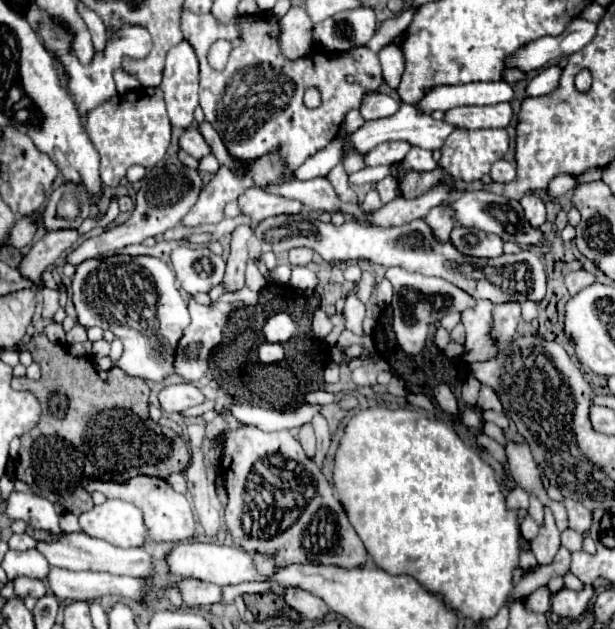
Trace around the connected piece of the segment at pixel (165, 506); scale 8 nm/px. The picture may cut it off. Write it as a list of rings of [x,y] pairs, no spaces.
[[[136,476],[130,478],[124,484],[118,482],[100,482],[100,480],[92,480],[86,486],[86,492],[94,494],[94,492],[102,492],[108,498],[120,498],[120,500],[128,500],[134,502],[142,512],[144,512],[144,522],[148,526],[148,534],[150,540],[156,542],[182,542],[182,540],[190,540],[194,538],[194,512],[192,506],[188,502],[188,498],[184,494],[178,494],[166,480],[162,478],[152,478],[152,476]]]

